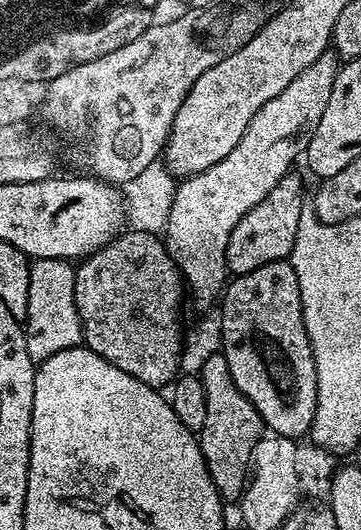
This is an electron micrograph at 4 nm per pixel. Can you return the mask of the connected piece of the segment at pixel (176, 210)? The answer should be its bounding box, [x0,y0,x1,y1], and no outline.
[163,50,339,307]

